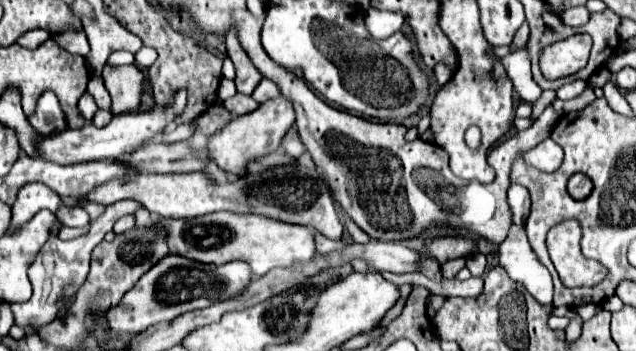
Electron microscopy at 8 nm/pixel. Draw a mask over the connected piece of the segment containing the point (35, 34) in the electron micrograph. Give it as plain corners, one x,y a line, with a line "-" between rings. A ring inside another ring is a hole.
35,29
35,31
27,31
25,35
21,35
19,37
19,45
23,45
23,47
39,47
39,43
41,41
47,41
51,37
51,33
49,31
43,31
43,29

